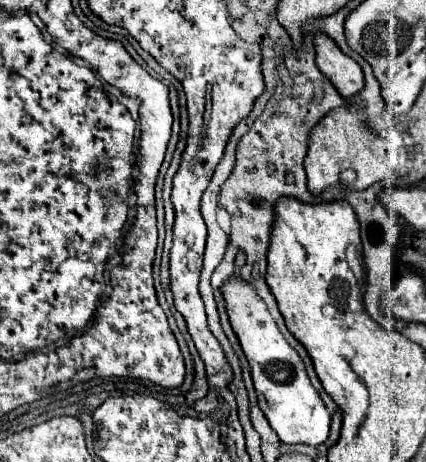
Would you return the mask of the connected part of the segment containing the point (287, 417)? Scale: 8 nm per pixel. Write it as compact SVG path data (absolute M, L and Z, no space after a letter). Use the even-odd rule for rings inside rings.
M231 276L221 286L221 292L225 296L231 328L237 334L239 344L249 360L259 408L267 416L279 440L285 444L309 444L309 446L323 444L329 436L331 414L327 412L317 390L311 386L303 360L279 332L275 320L267 312L267 306L259 298L257 290L245 280Z

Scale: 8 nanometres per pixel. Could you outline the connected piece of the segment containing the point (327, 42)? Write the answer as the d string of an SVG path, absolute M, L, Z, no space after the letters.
M317 32L313 38L315 52L317 52L317 68L331 80L335 82L335 88L339 88L343 98L355 96L359 90L363 90L365 80L363 80L363 70L361 66L343 54L339 46L327 36Z

